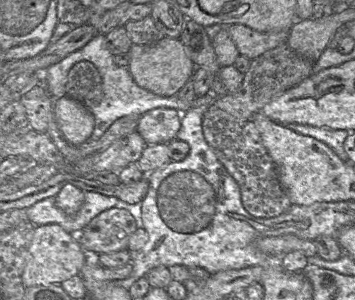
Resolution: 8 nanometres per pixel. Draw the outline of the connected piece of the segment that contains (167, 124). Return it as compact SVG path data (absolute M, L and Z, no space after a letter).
M155 108L140 116L136 131L147 145L168 143L177 138L181 113L171 108Z

